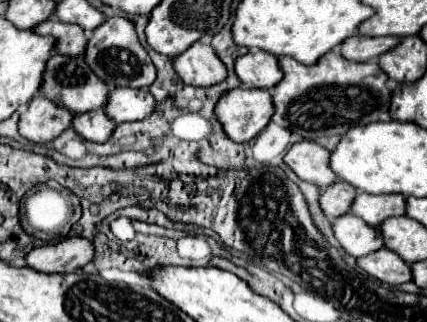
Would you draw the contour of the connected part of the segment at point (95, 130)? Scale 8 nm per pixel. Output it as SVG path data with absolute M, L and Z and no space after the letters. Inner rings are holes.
M104 108L92 110L80 116L74 116L72 126L78 130L78 134L90 142L106 142L112 136L112 130L116 130L116 122L106 116Z

